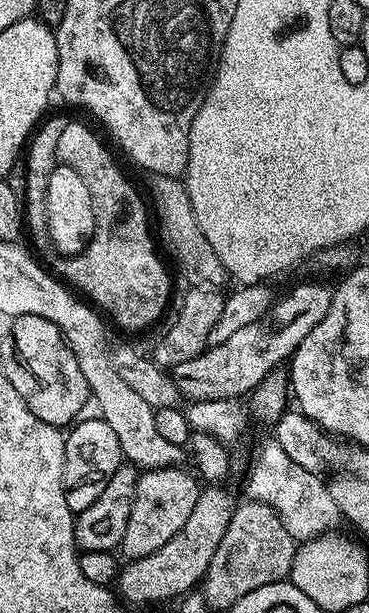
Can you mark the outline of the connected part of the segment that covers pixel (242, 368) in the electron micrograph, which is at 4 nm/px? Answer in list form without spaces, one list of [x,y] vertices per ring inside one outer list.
[[[298,282],[286,295],[279,297],[270,305],[270,309],[261,318],[244,328],[239,328],[224,344],[210,346],[205,352],[197,354],[192,360],[184,360],[172,367],[172,377],[176,388],[182,393],[183,399],[203,402],[209,398],[241,399],[249,395],[272,371],[279,369],[304,344],[304,336],[324,320],[328,308],[332,304],[333,289],[322,282]]]

